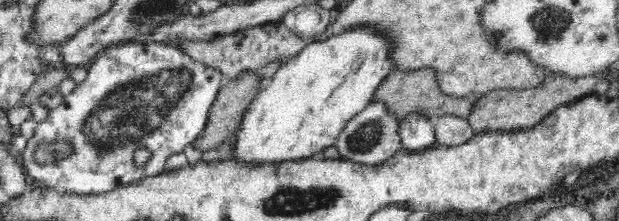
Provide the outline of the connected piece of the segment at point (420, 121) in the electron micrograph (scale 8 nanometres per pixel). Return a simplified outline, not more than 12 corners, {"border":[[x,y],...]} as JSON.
{"border":[[417,110],[400,121],[401,143],[422,150],[437,142],[434,119]]}

